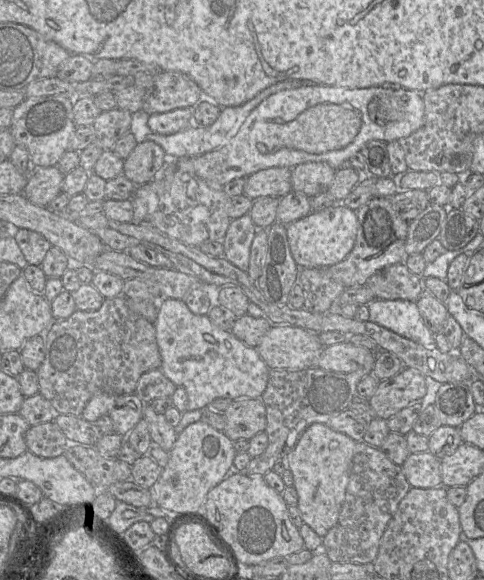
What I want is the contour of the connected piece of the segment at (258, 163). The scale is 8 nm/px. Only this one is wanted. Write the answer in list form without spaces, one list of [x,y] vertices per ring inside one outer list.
[[[288,79],[280,81],[276,84],[273,84],[261,92],[259,92],[254,98],[247,101],[246,103],[238,106],[228,106],[223,107],[220,110],[220,114],[217,120],[208,127],[198,127],[195,125],[190,125],[189,127],[170,135],[162,135],[153,133],[148,125],[149,115],[143,111],[138,110],[132,114],[132,121],[130,126],[129,133],[132,133],[138,143],[150,140],[159,144],[165,151],[168,159],[180,159],[178,162],[180,163],[180,169],[188,172],[202,180],[204,180],[212,189],[222,189],[225,184],[228,182],[240,178],[240,177],[248,177],[260,170],[272,168],[272,167],[289,167],[293,168],[298,164],[308,162],[308,161],[316,161],[317,155],[301,155],[299,152],[304,150],[308,153],[321,154],[329,151],[343,149],[348,146],[357,136],[362,128],[362,114],[359,113],[358,108],[360,105],[366,105],[366,100],[371,100],[368,104],[368,112],[369,116],[373,121],[384,120],[384,121],[397,121],[398,123],[398,131],[403,131],[403,135],[411,135],[413,132],[418,130],[424,123],[424,102],[423,102],[423,94],[422,92],[409,90],[401,87],[398,84],[393,83],[384,83],[381,86],[372,86],[366,88],[348,88],[348,87],[338,87],[338,86],[328,86],[328,85],[318,85],[313,84],[310,80],[299,80],[299,79]]]

